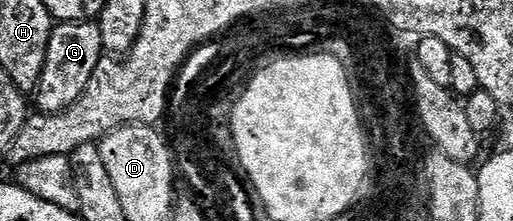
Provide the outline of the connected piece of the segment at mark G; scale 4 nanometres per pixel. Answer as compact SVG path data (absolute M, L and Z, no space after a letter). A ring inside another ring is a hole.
M67 20L58 23L47 46L47 62L41 80L37 83L35 99L42 113L56 114L69 108L87 90L95 66L103 59L103 36L100 26L93 20Z

